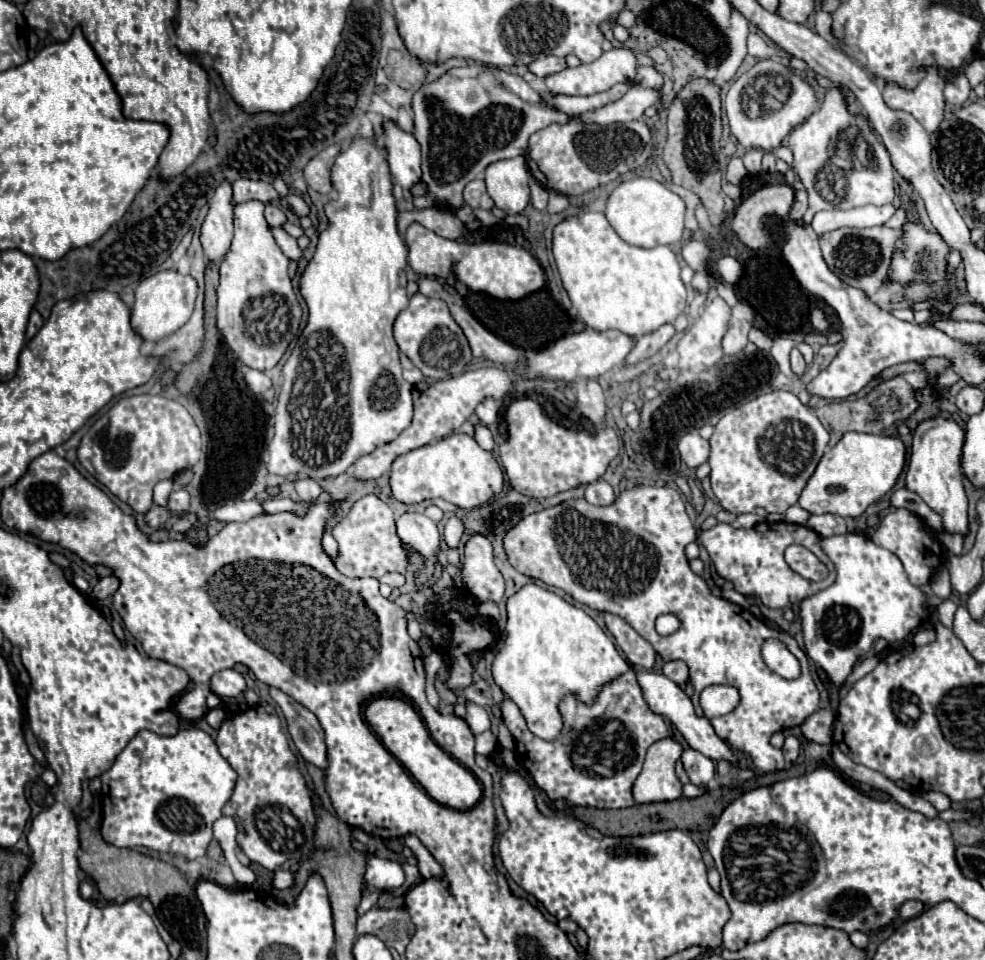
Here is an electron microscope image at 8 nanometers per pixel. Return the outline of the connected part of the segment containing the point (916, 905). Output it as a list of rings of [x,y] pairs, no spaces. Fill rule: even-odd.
[[[908,900],[898,908],[898,918],[908,920],[908,918],[914,918],[916,914],[920,914],[922,910],[924,910],[924,904],[920,900]]]

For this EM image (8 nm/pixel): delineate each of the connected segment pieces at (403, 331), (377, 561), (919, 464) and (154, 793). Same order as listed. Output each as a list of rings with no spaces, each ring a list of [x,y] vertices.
[[[420,292],[410,298],[406,310],[402,310],[394,322],[394,338],[402,354],[406,354],[412,364],[432,380],[444,380],[448,376],[458,376],[472,362],[472,352],[462,328],[454,322],[448,312],[446,302],[426,298]]]
[[[374,494],[354,502],[350,512],[344,516],[344,520],[340,520],[332,528],[332,536],[338,542],[338,556],[334,560],[336,570],[348,578],[366,578],[366,576],[382,578],[388,572],[404,574],[410,564],[406,546],[396,534],[390,506]]]
[[[932,418],[918,424],[912,442],[912,454],[906,472],[906,490],[916,492],[934,512],[942,516],[944,530],[950,534],[968,534],[968,500],[964,492],[964,476],[960,468],[964,430],[944,418]]]
[[[184,728],[176,736],[158,736],[140,732],[118,754],[114,766],[102,774],[104,786],[104,818],[102,838],[116,848],[148,848],[160,854],[196,860],[206,854],[212,840],[212,822],[222,816],[222,806],[232,796],[236,772],[220,756],[214,740],[200,728]]]

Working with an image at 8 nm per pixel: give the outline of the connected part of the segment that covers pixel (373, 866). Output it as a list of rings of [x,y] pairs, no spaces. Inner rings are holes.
[[[370,856],[366,862],[366,874],[364,874],[366,888],[374,890],[394,890],[404,884],[404,870],[398,862]]]

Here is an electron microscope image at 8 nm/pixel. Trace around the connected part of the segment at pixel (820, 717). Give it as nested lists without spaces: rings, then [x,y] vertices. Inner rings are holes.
[[[822,708],[816,714],[812,714],[800,728],[808,740],[818,742],[818,744],[830,744],[832,724],[834,724],[834,712],[830,708]]]

